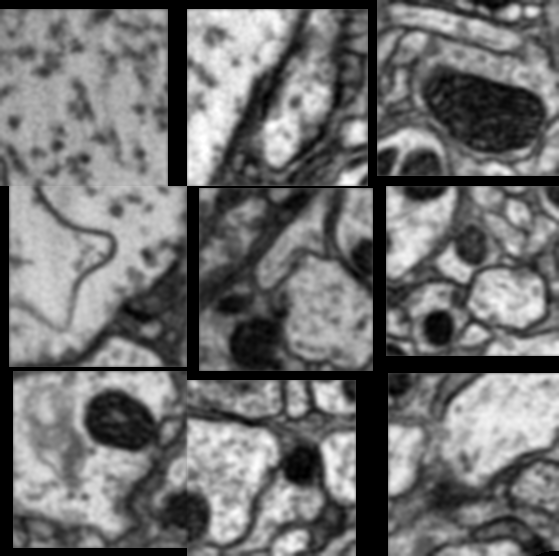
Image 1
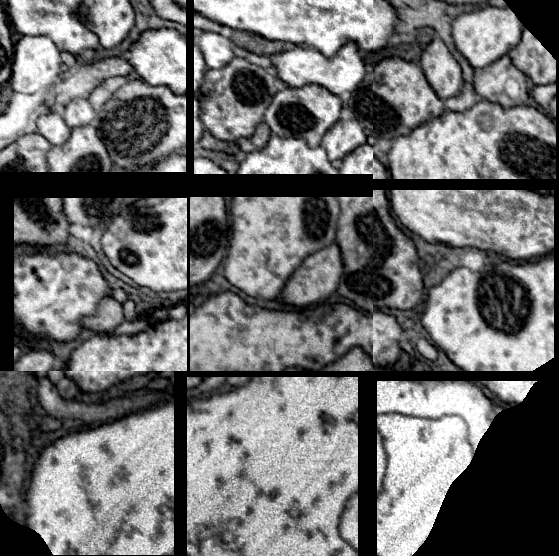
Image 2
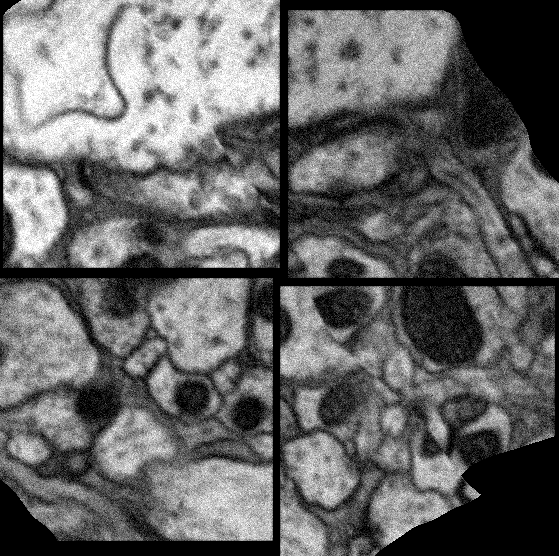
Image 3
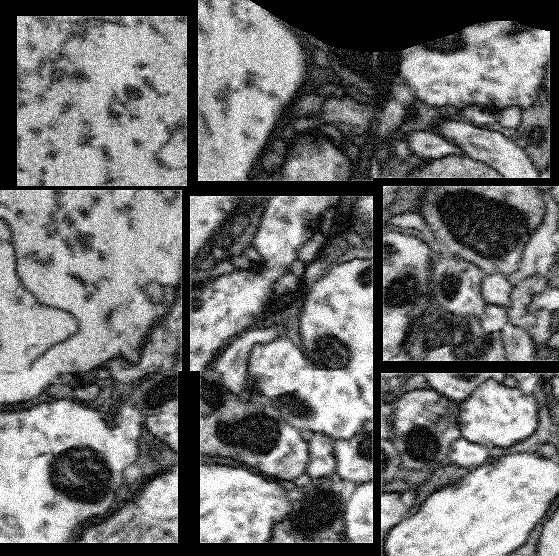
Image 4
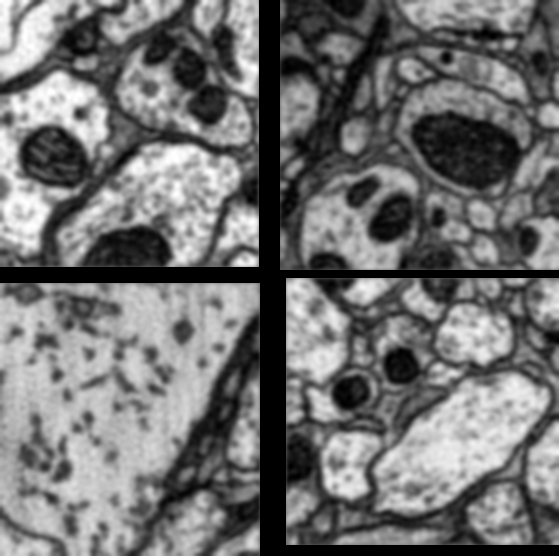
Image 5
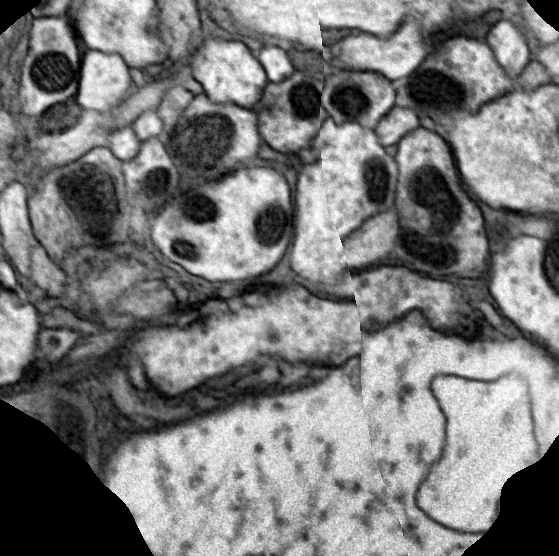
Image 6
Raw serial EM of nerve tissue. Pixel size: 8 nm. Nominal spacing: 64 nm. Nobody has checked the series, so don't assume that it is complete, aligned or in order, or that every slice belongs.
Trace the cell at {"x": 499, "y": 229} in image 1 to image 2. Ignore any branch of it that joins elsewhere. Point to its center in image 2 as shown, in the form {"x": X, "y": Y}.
{"x": 99, "y": 96}

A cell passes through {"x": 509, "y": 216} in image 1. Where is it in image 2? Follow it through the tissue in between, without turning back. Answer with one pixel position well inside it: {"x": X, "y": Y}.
{"x": 79, "y": 111}

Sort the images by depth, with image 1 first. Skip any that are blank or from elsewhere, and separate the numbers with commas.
1, 3, 5, 4, 6, 2

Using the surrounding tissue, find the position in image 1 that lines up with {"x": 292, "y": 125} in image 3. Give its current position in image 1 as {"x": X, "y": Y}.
{"x": 232, "y": 127}

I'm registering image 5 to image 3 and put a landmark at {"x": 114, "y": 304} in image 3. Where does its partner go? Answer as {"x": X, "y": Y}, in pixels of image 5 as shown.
{"x": 206, "y": 110}

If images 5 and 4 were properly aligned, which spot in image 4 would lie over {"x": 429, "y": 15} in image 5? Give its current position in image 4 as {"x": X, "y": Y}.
{"x": 433, "y": 89}

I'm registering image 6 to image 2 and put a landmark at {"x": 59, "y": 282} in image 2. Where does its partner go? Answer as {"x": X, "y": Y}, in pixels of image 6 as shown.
{"x": 112, "y": 271}

